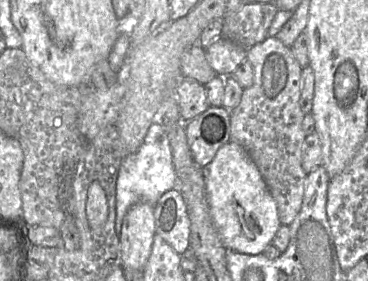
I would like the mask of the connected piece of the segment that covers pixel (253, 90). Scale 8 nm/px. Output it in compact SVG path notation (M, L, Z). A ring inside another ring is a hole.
M277 36L267 37L263 42L254 45L253 47L247 49L246 59L252 64L254 70L254 81L252 86L245 88L241 97L241 101L237 107L230 111L230 140L240 144L249 153L250 157L256 164L258 170L260 171L272 197L275 199L278 208L279 220L282 225L290 226L294 221L296 216L301 210L302 201L304 197L305 180L307 173L302 167L302 149L303 143L305 141L306 135L302 129L302 121L305 114L301 110L299 100L301 95L301 74L303 67L299 64L297 59L293 54L292 47L284 45Z

